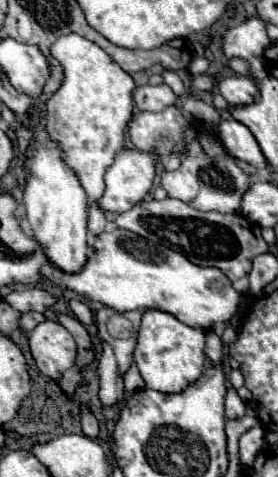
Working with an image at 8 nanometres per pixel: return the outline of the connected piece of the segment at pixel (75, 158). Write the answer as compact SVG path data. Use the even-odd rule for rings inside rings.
M78 34L60 36L50 52L64 66L64 82L46 104L48 132L60 142L66 164L74 168L88 194L88 228L92 234L100 234L106 228L106 218L96 206L96 200L104 192L106 168L112 166L116 152L124 148L126 126L132 120L134 110L132 92L136 84L100 46Z

